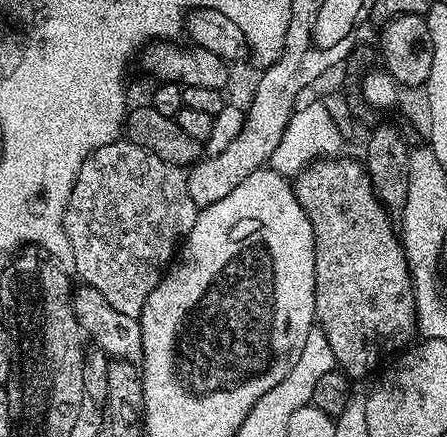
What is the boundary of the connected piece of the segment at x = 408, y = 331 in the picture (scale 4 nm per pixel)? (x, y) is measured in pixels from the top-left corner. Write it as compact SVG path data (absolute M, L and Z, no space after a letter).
M343 157L320 158L311 163L294 179L293 185L297 204L305 208L305 216L309 216L309 224L313 228L315 320L318 329L325 332L329 348L333 348L336 367L348 378L358 380L366 374L374 375L380 369L382 358L390 359L415 338L415 293L411 283L411 265L403 251L396 223L395 226L391 223L392 215L375 195L366 165Z

